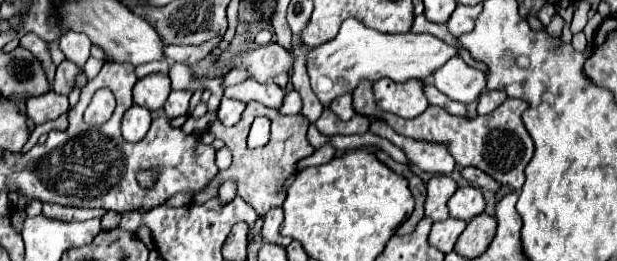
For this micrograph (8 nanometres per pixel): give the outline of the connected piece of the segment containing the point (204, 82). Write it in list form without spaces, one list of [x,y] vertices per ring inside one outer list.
[[[173,63],[171,71],[169,71],[169,79],[175,91],[197,91],[197,89],[209,89],[211,96],[207,101],[208,112],[215,113],[217,105],[223,97],[223,89],[221,89],[221,79],[209,79],[209,77],[195,77],[191,67],[183,65],[183,63]]]

